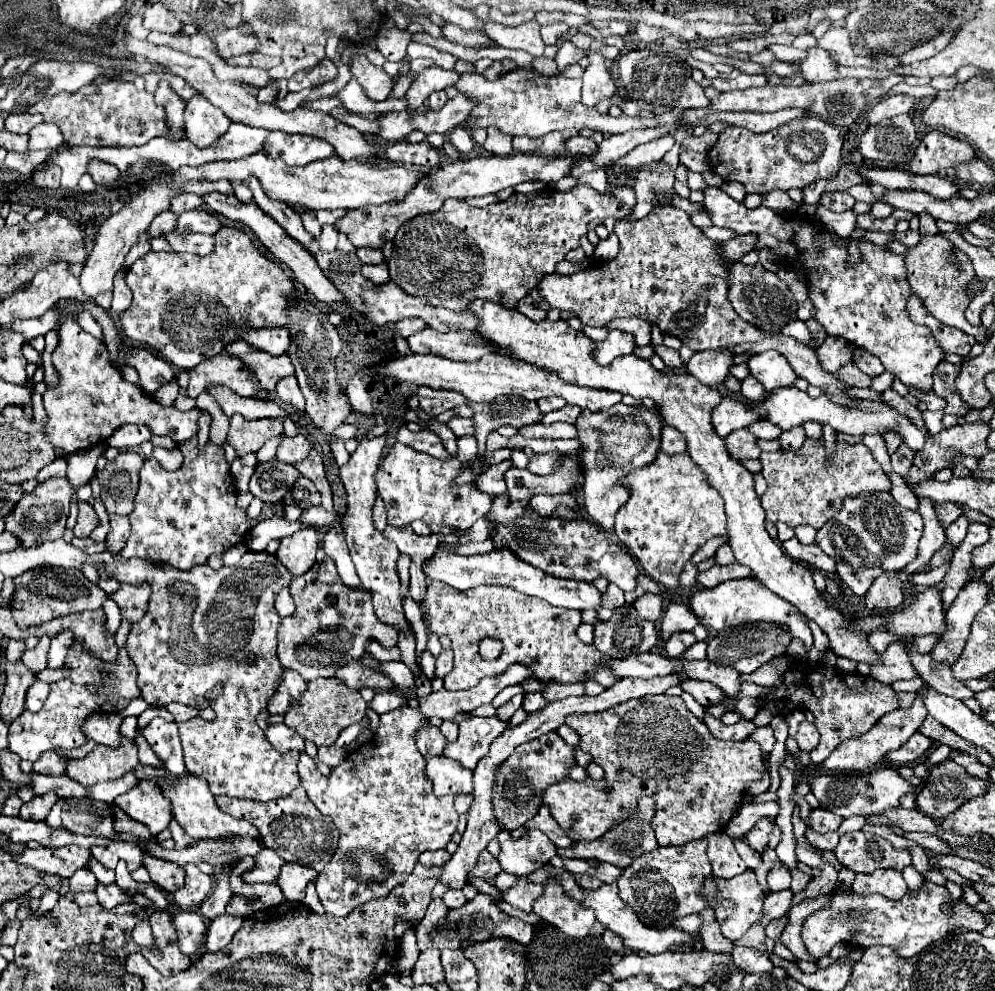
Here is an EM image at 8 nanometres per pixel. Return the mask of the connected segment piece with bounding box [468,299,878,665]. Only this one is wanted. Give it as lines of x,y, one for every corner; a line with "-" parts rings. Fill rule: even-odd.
480,299
474,301
468,307
468,311
480,317
478,333
484,335
488,341
492,341
492,345
508,349
514,359
526,361
530,365
538,365
542,369
552,369
572,385
610,389
622,395
632,395
636,399
650,397
656,403
664,423
678,429
686,437
686,451
706,475
708,485
712,485
722,495
728,515
730,547
734,551
736,561
750,567
754,571
754,577
762,581
762,585
766,585
772,593
784,597
786,601
796,605
802,613
806,613
814,623
818,623
818,627
830,637
830,649
834,653
838,653
840,657
848,657
852,661
864,661
868,665
878,663
878,653
874,653
868,647
866,635
856,635
848,631
846,629
848,621
844,619
844,615
828,601
828,597
816,591
812,581
812,571
806,569
800,561
792,561
792,557
788,557
784,549
766,533
764,507
760,505
760,497
754,491
752,473
746,471
736,459
732,459
726,453
722,437
718,437
712,429
710,411
722,401
722,395
716,389
696,381
696,377
688,373
658,371
650,365
650,361
640,359
636,355
616,357
616,361
612,361
612,365
606,367
596,365
596,361
592,361
592,345
596,341
586,337
582,331
574,331
564,319
558,319
554,323
550,323
548,319
534,323
516,309
506,309
502,305

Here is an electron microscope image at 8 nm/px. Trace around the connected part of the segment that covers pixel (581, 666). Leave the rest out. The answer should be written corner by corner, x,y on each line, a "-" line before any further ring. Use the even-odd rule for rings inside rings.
426,577
426,595
420,601
420,609
428,619
432,633
446,635
452,641
454,669
444,677
444,687
448,691
470,689
480,683
486,675
496,675
508,669
508,665
528,665
540,681
546,683
584,683
588,679
600,683
602,687
612,687
620,677
612,673
606,665
606,657
592,645
584,645
576,629
582,623
580,611
570,611
554,607
548,601
528,597
506,585
486,585
468,591
452,589
440,581
-
482,639
498,639
504,643
500,657
486,661
480,657
478,645

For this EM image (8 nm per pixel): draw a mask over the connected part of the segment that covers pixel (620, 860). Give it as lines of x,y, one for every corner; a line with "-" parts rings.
640,797
640,805
636,807
636,813
628,817
628,821
622,821
620,825
616,825
616,829
610,829
608,833
604,833
600,841
578,841
568,849
556,849
556,851
560,857
566,857
566,859
596,859
600,863
610,863
610,865
624,869
628,867
630,861
640,857
642,853
648,853
658,847
654,833
652,833
654,815
656,815
656,803
652,801
652,797

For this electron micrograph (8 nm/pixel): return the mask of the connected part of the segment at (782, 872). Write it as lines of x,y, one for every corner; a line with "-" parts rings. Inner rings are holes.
786,865
772,867
768,871
768,885
772,891
790,889
790,881
792,881
792,875
790,875
790,869
786,869

